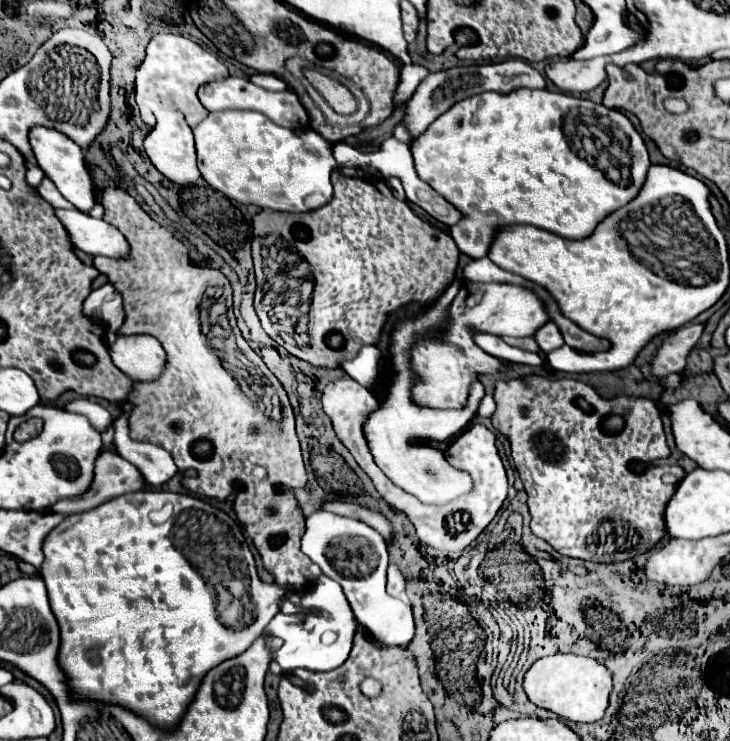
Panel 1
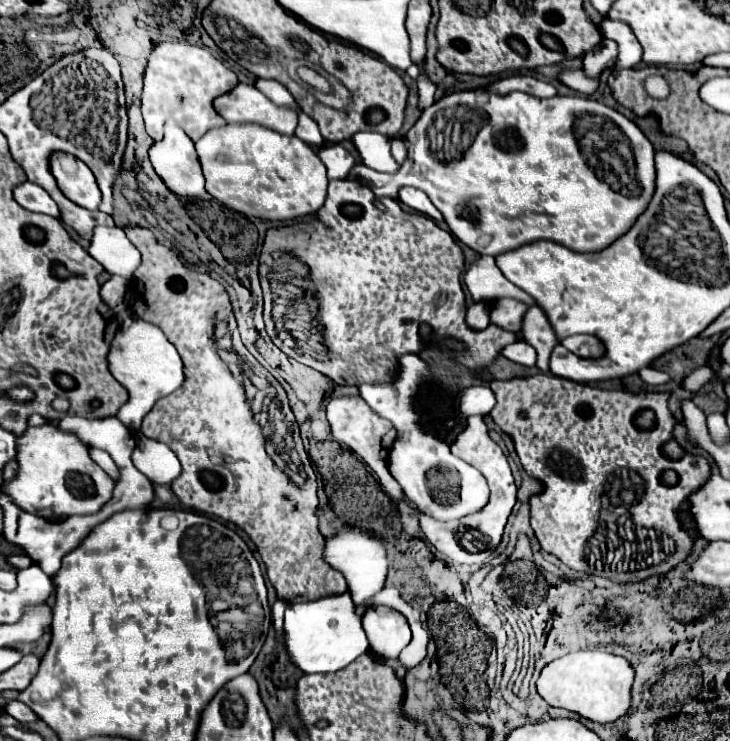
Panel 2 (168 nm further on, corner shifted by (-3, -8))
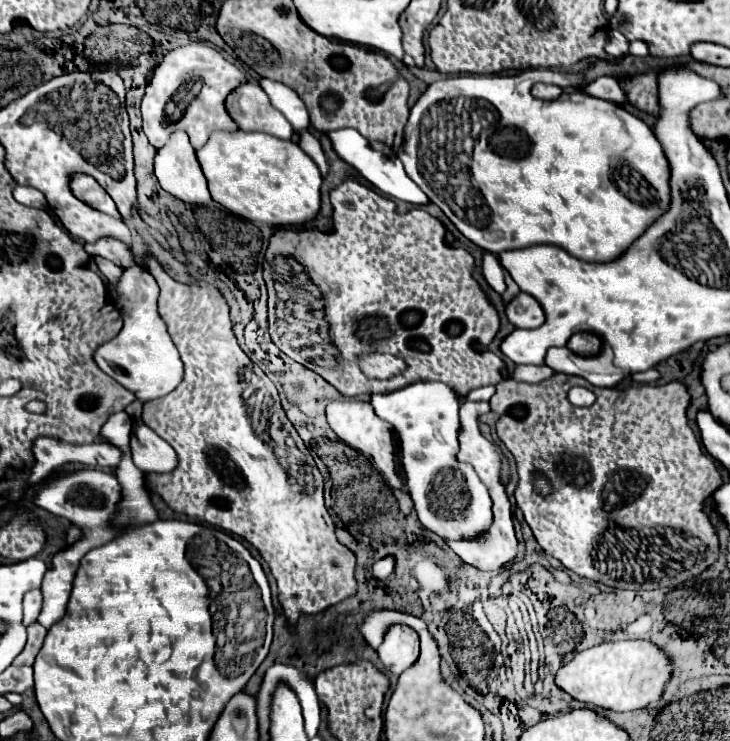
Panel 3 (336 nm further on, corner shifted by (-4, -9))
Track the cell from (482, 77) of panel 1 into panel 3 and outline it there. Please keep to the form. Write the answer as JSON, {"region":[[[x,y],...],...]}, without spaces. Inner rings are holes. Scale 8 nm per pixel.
{"region":[[[546,83],[534,85],[534,97],[536,99],[558,99],[560,93],[562,93],[562,89],[556,85],[546,85]]]}

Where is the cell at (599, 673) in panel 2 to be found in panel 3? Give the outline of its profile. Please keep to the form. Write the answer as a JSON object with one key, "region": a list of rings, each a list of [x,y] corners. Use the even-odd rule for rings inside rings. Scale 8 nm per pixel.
{"region":[[[628,639],[600,643],[578,653],[556,673],[556,685],[578,701],[588,701],[612,711],[634,711],[662,699],[672,669],[674,661],[662,647],[644,639]]]}

